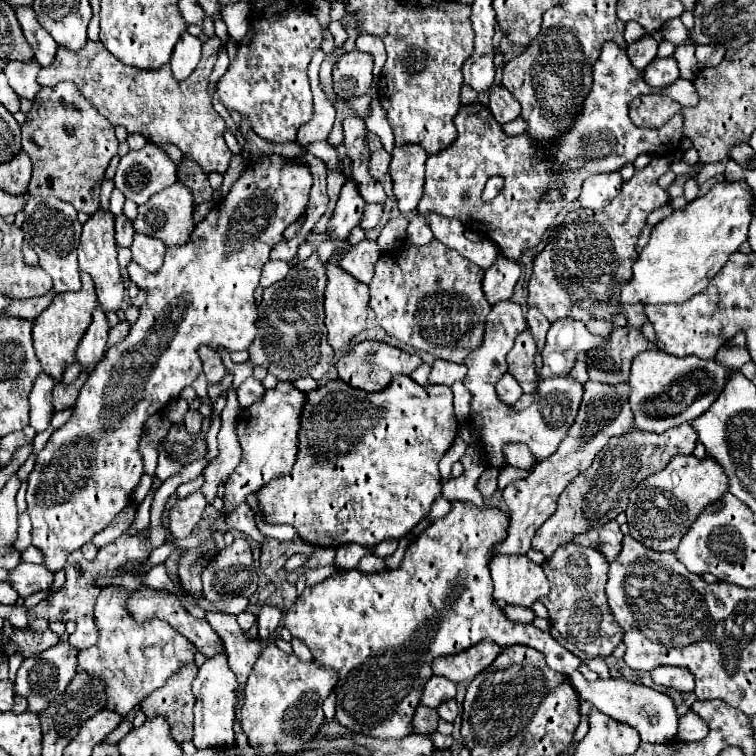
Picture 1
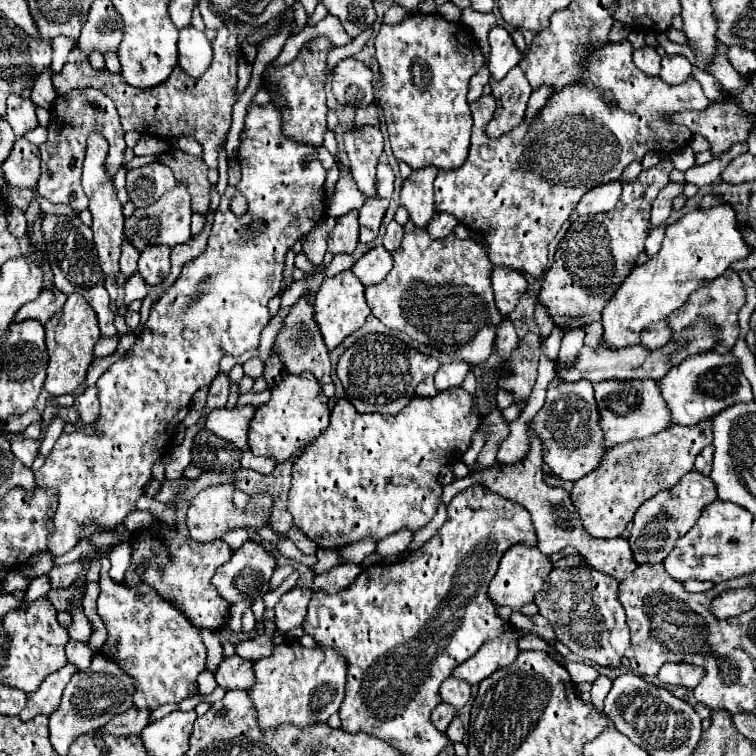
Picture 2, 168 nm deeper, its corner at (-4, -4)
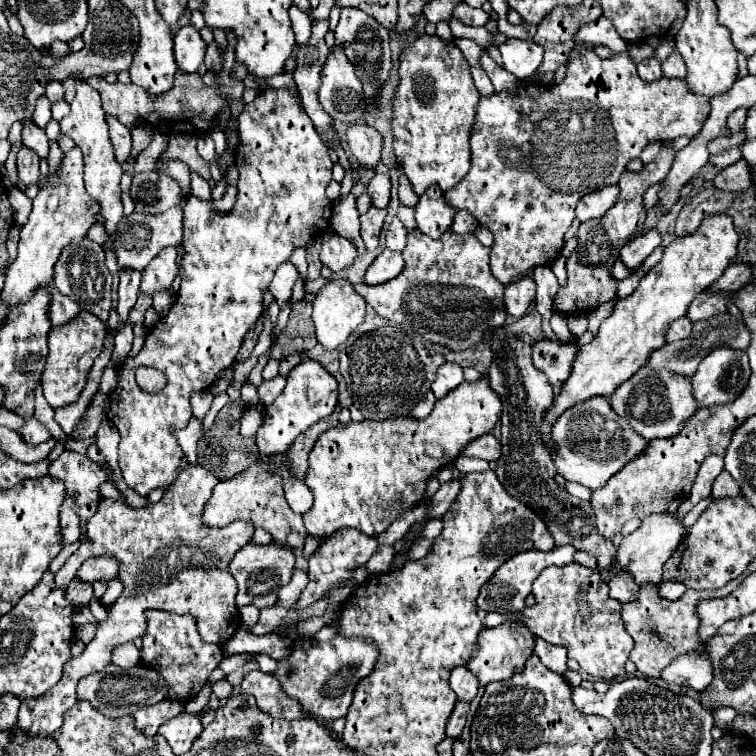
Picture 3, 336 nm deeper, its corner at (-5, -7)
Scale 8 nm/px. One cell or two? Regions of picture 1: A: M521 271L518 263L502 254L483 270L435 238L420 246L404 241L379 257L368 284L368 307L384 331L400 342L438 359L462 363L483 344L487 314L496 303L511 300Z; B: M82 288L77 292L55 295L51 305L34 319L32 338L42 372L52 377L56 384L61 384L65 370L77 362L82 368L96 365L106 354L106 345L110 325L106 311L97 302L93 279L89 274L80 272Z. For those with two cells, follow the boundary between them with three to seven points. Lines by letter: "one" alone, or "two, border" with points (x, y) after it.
A: two, border (485, 270), (481, 280), (481, 289), (484, 297), (492, 305)
B: two, border (96, 301), (91, 311), (91, 322), (77, 344), (75, 352), (76, 361)

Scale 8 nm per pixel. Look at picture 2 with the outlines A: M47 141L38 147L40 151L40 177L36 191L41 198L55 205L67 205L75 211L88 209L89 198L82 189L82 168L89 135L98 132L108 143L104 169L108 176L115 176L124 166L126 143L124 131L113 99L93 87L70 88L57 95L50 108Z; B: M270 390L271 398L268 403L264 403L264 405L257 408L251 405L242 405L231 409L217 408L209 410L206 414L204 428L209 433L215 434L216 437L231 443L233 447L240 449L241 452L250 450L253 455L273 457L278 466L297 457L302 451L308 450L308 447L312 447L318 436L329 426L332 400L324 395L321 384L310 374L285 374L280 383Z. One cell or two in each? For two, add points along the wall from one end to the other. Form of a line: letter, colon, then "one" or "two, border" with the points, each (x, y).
A: one
B: two, border (256, 408), (248, 422), (247, 445), (249, 449)

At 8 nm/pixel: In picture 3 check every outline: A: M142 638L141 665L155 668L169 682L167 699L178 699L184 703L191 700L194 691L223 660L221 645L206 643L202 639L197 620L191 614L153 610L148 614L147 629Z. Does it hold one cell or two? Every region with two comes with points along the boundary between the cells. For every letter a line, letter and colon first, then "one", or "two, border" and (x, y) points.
A: one

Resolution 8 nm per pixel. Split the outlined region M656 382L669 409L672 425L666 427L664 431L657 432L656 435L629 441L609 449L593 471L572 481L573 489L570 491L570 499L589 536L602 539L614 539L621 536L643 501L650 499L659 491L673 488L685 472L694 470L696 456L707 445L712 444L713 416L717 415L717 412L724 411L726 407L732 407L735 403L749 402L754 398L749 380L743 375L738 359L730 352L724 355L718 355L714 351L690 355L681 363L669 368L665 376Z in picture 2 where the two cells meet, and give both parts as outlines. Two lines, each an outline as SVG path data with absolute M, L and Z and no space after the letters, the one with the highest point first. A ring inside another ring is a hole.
M714 351L690 355L669 368L665 376L656 382L669 409L670 423L685 427L692 427L705 419L712 420L717 412L724 411L726 407L749 402L754 398L749 380L743 375L738 359L730 352L724 355Z
M705 419L692 427L672 424L656 435L606 451L593 471L572 481L570 499L587 534L602 539L621 536L641 503L659 491L673 488L685 472L694 470L696 456L712 441L712 420Z

